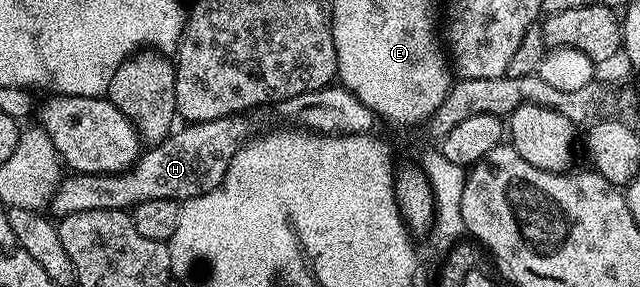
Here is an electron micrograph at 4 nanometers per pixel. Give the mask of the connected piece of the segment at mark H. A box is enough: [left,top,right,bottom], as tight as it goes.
[50,114,252,217]

